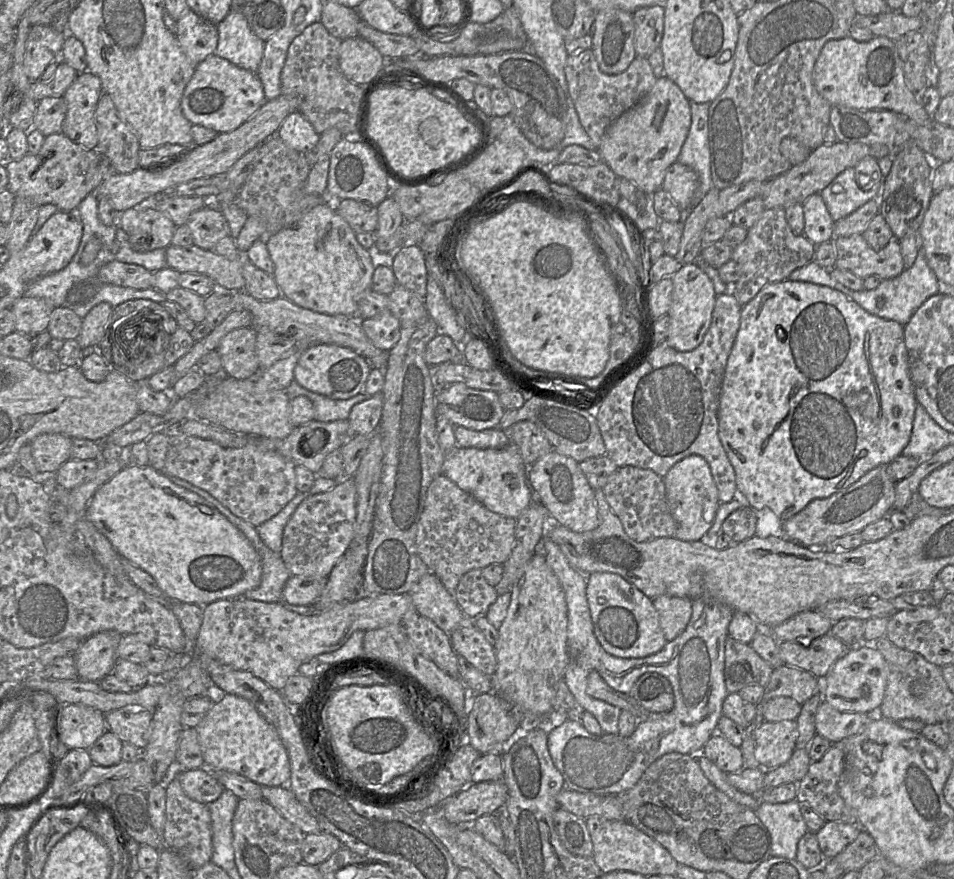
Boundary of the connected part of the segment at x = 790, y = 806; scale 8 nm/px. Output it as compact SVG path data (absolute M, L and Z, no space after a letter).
M797 799L771 804L760 801L756 814L771 836L771 856L796 859L797 846L808 827Z

